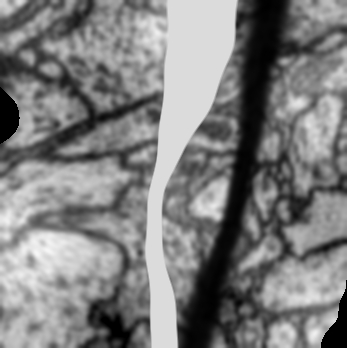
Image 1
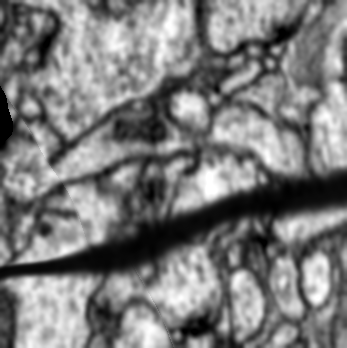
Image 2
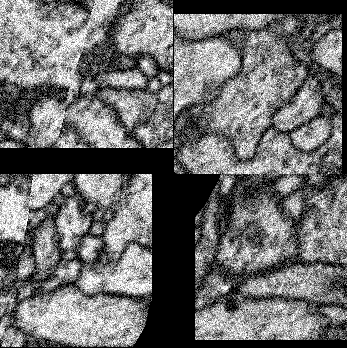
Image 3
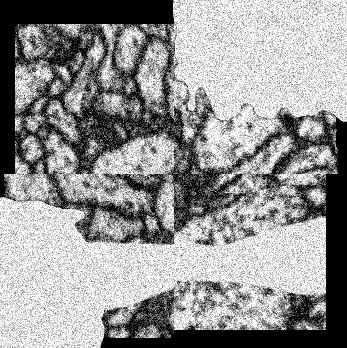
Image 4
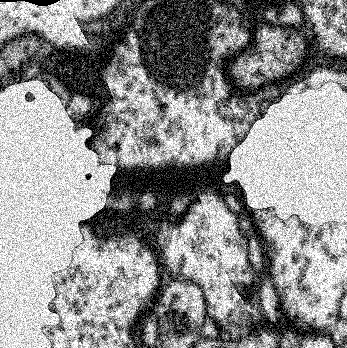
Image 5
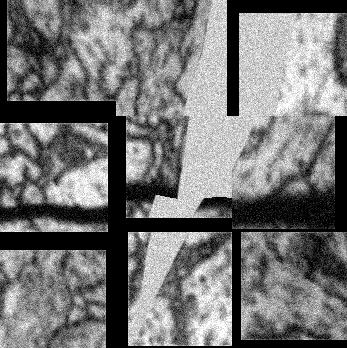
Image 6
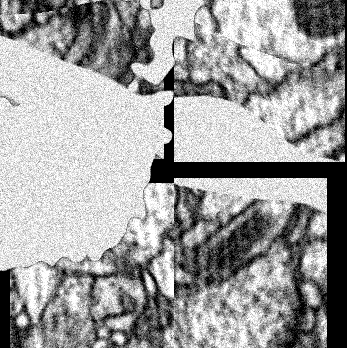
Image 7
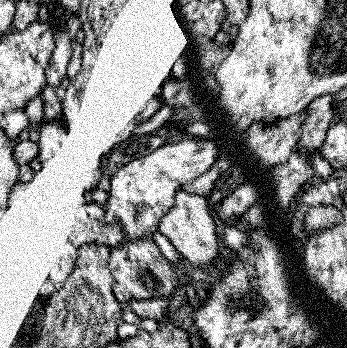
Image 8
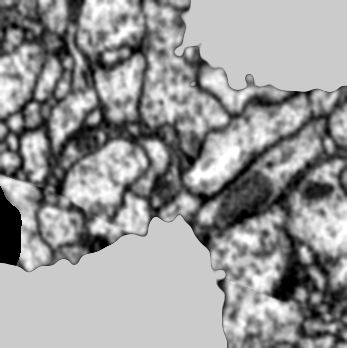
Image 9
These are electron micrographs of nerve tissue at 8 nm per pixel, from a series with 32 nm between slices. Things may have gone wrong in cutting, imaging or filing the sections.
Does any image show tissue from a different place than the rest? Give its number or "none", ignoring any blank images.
5

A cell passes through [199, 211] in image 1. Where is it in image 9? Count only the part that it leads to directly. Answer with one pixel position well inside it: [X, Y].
[94, 189]

